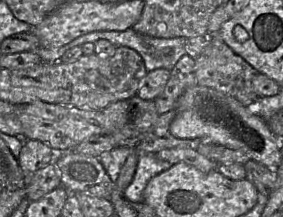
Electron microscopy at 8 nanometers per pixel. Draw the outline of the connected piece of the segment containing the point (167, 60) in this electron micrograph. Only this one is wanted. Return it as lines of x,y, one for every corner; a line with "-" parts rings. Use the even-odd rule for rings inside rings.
132,28
125,31
95,31
80,36
69,43
69,50
75,46
98,40
109,40
116,47
129,47
143,58
148,72
159,68
171,71
178,60
184,56
188,38
156,38
139,34

